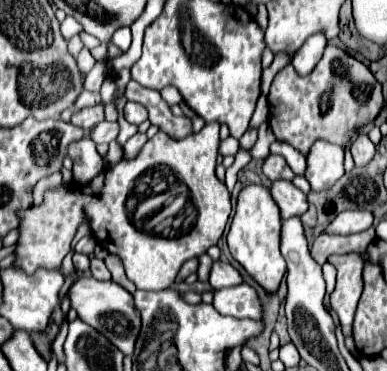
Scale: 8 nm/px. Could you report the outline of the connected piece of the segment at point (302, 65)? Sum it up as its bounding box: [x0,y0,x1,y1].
[292,33,326,73]

